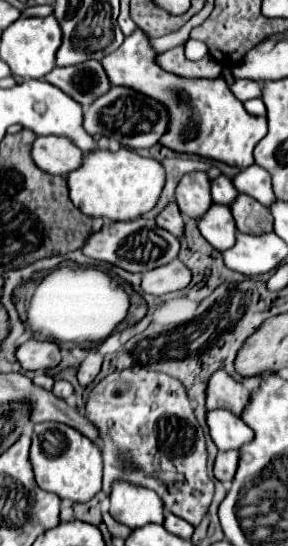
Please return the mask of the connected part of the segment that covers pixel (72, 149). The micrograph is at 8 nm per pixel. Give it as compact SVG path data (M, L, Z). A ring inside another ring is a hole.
M37 137L31 155L35 163L51 175L69 175L83 165L81 149L67 137Z

